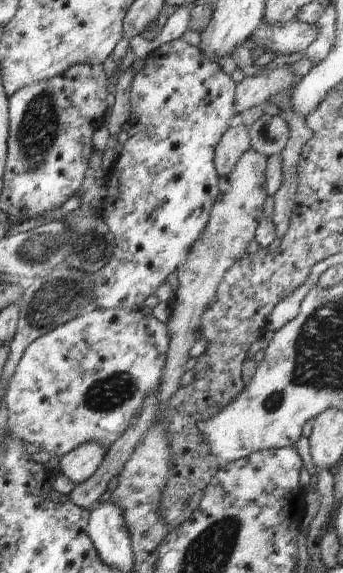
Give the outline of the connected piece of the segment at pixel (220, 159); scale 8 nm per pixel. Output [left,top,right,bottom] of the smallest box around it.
[214,122,251,177]

